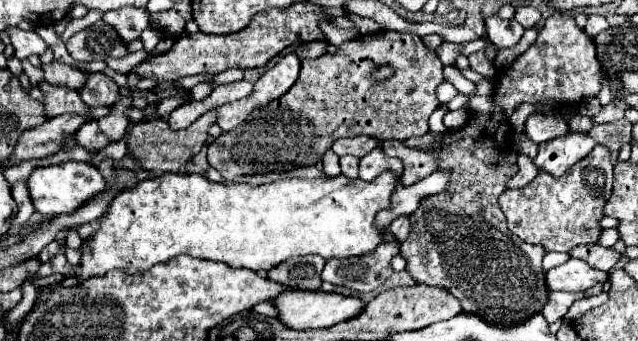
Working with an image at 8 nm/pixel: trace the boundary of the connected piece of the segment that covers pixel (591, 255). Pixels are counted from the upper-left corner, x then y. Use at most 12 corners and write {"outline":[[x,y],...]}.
{"outline":[[578,245],[570,257],[612,271],[622,253],[602,245]]}

